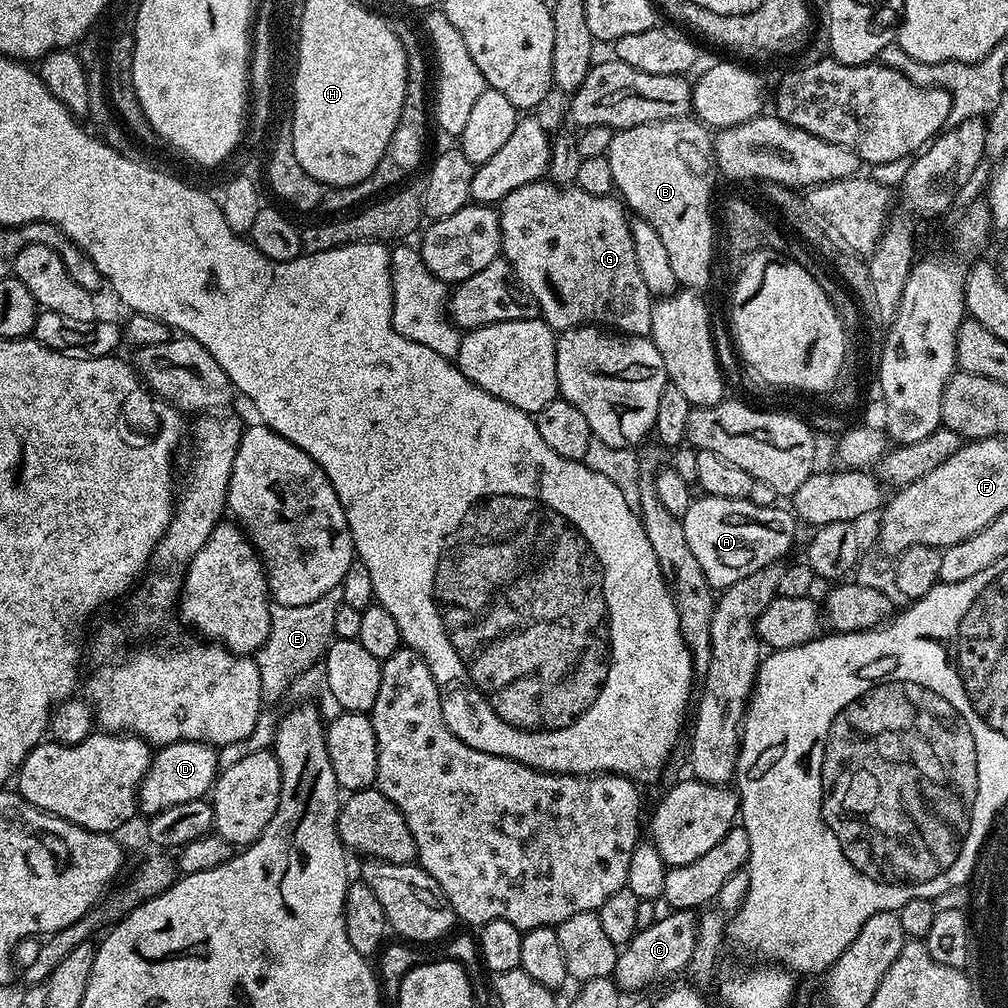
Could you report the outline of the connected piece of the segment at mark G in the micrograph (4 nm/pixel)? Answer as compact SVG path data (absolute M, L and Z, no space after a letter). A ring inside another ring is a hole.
M541 178L510 190L510 194L500 201L498 211L503 259L512 267L520 287L534 298L544 323L554 330L603 326L620 334L651 337L654 297L646 282L642 282L638 258L634 258L629 213L615 195L586 194L581 188L561 186Z

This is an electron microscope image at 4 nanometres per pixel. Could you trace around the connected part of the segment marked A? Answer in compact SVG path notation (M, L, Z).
M701 495L693 499L682 518L686 543L694 558L698 558L698 566L702 566L702 574L706 574L713 589L726 589L756 570L783 561L783 556L792 548L797 517L787 507L763 508L752 502L748 498L731 500Z

